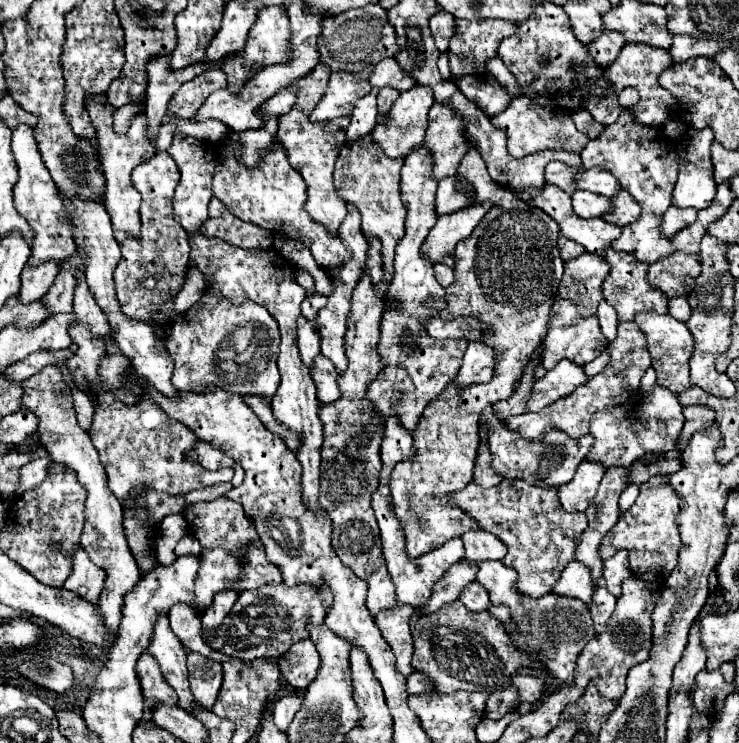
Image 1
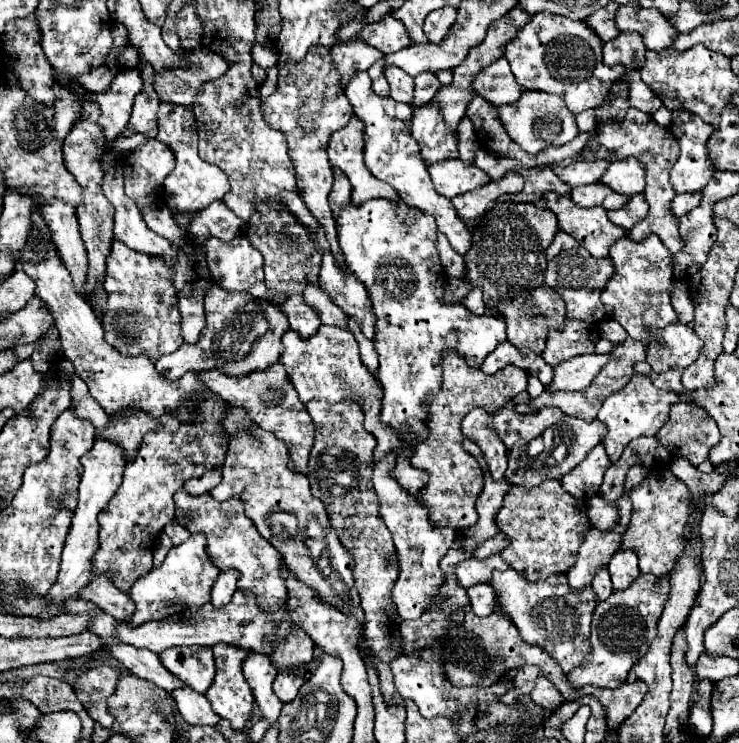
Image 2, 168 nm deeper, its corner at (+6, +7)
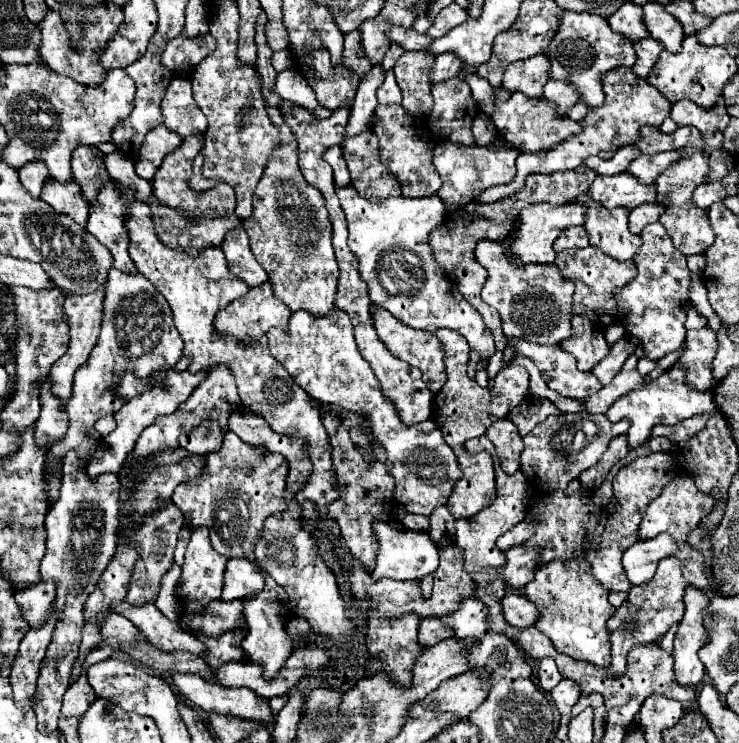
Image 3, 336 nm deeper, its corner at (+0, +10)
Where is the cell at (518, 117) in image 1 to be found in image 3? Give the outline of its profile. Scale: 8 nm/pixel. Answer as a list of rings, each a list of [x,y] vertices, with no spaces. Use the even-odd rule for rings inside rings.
[[[548,80],[548,84],[544,86],[544,98],[554,102],[558,106],[560,114],[566,114],[568,108],[572,108],[572,104],[580,98],[576,94],[576,90],[572,90],[572,86],[568,86],[568,82],[556,82],[556,80]]]

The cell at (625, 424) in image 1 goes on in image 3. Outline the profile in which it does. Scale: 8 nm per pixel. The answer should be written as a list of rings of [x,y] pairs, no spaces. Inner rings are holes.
[[[672,366],[666,372],[662,372],[656,380],[652,380],[644,390],[634,390],[632,394],[626,394],[624,398],[618,398],[610,410],[606,412],[610,422],[618,422],[622,418],[628,418],[630,430],[628,430],[628,444],[632,448],[638,448],[650,438],[650,432],[658,424],[676,424],[680,420],[692,418],[696,414],[704,414],[708,410],[716,410],[716,404],[712,402],[712,392],[706,390],[700,394],[698,390],[688,390],[684,386],[684,366]]]

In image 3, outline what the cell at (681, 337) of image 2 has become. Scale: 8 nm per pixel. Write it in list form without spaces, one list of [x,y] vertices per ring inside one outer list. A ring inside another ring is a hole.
[[[712,328],[688,330],[686,350],[680,356],[680,364],[688,366],[686,382],[696,390],[704,392],[712,386],[712,358],[716,356],[718,340]]]

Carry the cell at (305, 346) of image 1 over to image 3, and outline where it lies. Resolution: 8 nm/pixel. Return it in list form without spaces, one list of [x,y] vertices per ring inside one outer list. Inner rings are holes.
[[[262,12],[256,28],[258,44],[258,72],[262,78],[262,96],[266,100],[268,116],[280,132],[280,144],[272,152],[268,166],[254,190],[254,210],[252,216],[242,220],[244,230],[250,236],[250,250],[254,258],[264,266],[270,276],[274,294],[292,310],[306,310],[310,314],[328,314],[334,308],[336,282],[338,282],[338,262],[332,250],[332,224],[324,206],[322,194],[304,182],[298,168],[298,148],[290,126],[280,114],[280,96],[274,92],[276,70],[272,68],[272,50],[266,44],[264,26],[268,18]]]

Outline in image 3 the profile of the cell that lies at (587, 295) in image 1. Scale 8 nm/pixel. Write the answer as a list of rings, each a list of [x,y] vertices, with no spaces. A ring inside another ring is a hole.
[[[594,246],[582,248],[582,250],[564,250],[558,252],[556,262],[554,262],[562,274],[576,284],[574,292],[574,306],[572,312],[590,318],[592,322],[600,326],[610,326],[616,324],[616,290],[620,290],[624,284],[628,284],[636,276],[636,264],[634,260],[620,262]]]

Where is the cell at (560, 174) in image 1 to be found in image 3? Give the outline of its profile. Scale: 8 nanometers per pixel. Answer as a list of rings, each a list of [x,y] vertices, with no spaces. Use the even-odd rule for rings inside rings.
[[[622,146],[620,150],[616,150],[616,154],[610,160],[602,160],[600,156],[592,156],[588,158],[584,164],[592,170],[596,170],[602,176],[612,176],[612,174],[620,174],[628,170],[628,162],[632,162],[632,158],[638,158],[642,152],[636,150],[636,146]]]

